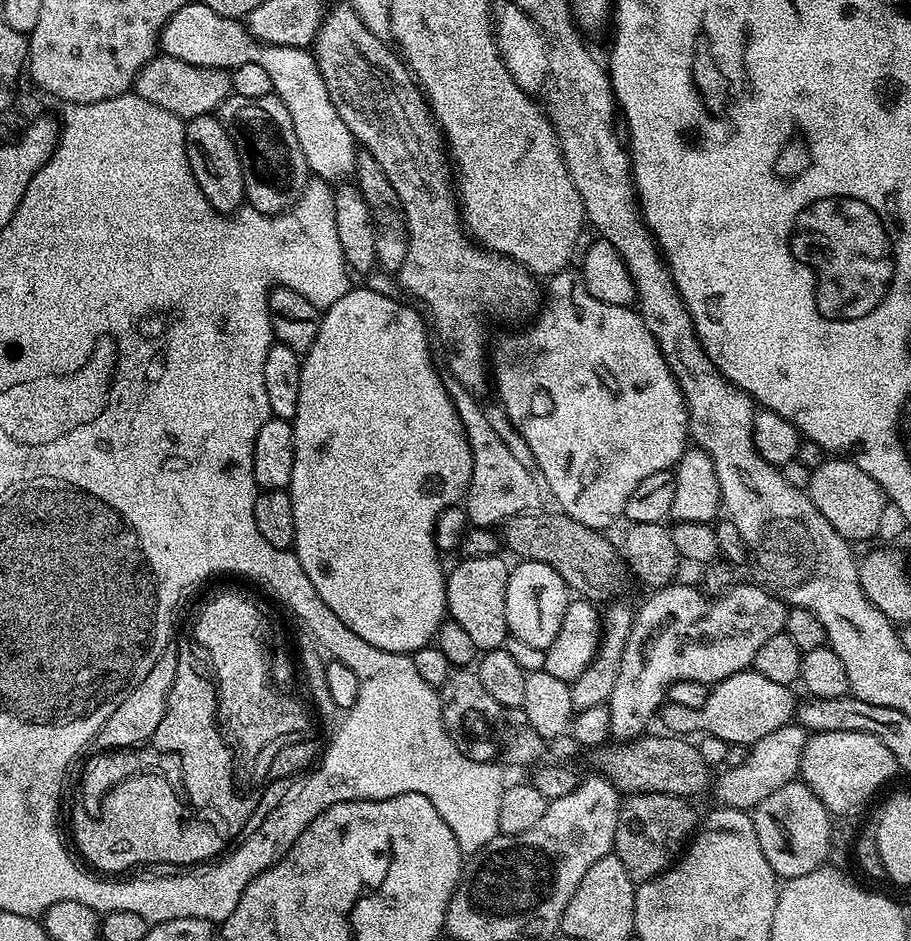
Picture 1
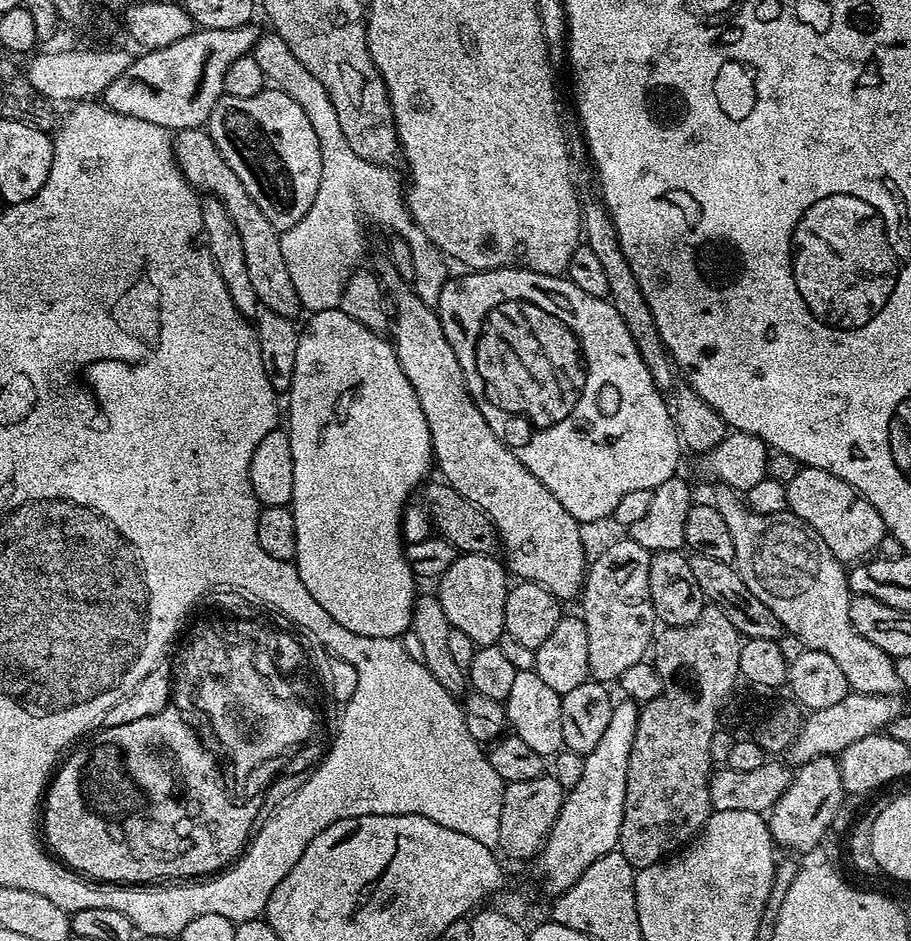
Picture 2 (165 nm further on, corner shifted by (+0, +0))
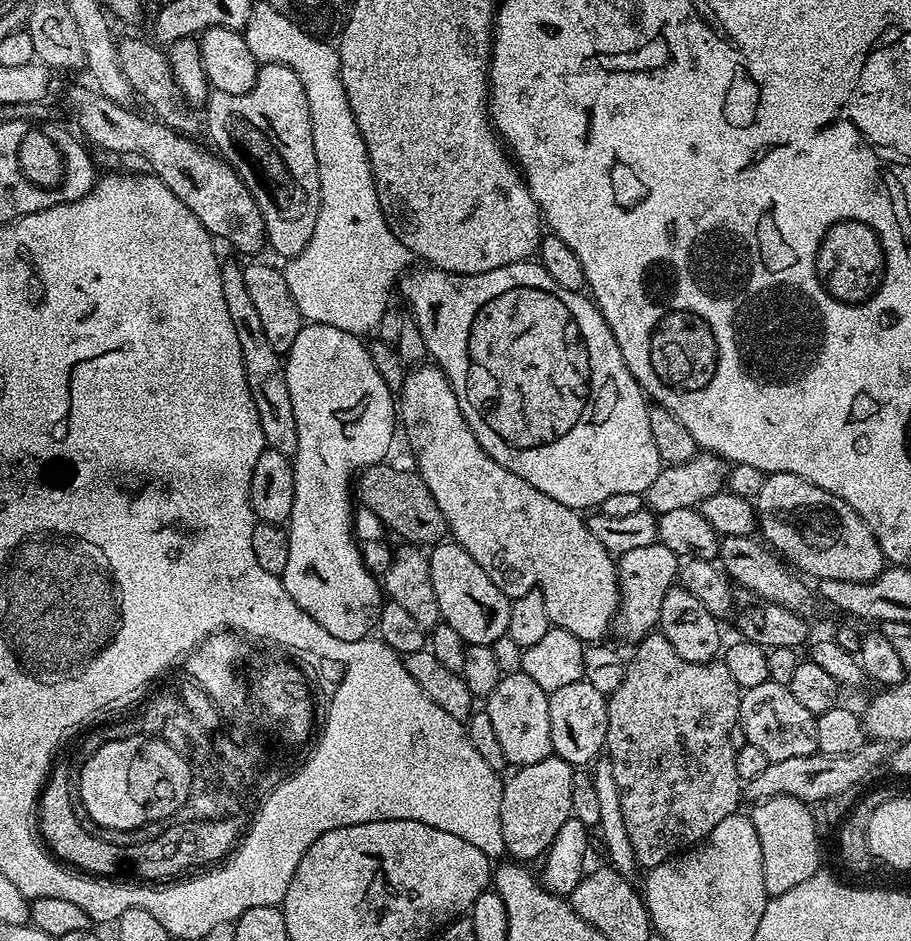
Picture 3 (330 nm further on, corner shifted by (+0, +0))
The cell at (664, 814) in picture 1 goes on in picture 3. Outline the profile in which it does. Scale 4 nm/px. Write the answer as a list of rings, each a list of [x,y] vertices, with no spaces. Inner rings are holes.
[[[659,631],[649,632],[643,640],[635,645],[635,648],[636,657],[627,661],[622,686],[618,686],[618,690],[614,690],[608,697],[608,721],[606,722],[604,747],[606,759],[614,766],[614,782],[618,782],[618,794],[622,802],[622,818],[626,818],[626,834],[630,834],[636,863],[641,869],[647,870],[658,866],[663,860],[669,860],[672,856],[699,844],[701,840],[705,840],[710,834],[710,830],[714,830],[714,826],[718,826],[718,822],[722,822],[722,818],[737,815],[739,808],[736,807],[740,804],[740,796],[742,800],[742,782],[738,778],[738,766],[734,766],[737,749],[730,746],[730,730],[734,730],[734,726],[740,719],[739,706],[742,689],[738,686],[738,682],[734,682],[730,670],[726,670],[723,659],[717,658],[705,664],[686,662],[686,658],[678,658],[674,646],[670,646],[668,639],[660,635]]]

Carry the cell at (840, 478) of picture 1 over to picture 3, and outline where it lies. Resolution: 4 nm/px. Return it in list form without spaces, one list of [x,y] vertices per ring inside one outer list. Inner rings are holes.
[[[770,472],[765,475],[764,481],[762,482],[762,490],[758,490],[754,503],[756,505],[756,523],[758,525],[759,535],[763,537],[781,557],[786,558],[786,556],[789,556],[789,558],[801,568],[801,570],[799,569],[801,573],[809,572],[809,574],[804,574],[807,574],[809,577],[816,576],[815,579],[817,581],[829,580],[830,578],[842,578],[842,582],[866,582],[867,580],[878,578],[878,574],[884,571],[886,561],[882,550],[878,546],[878,542],[874,538],[874,534],[870,530],[870,526],[866,526],[866,522],[863,518],[860,517],[849,504],[842,502],[842,498],[838,498],[834,494],[822,490],[822,486],[814,486],[814,482],[806,482],[806,478],[798,478],[798,474]]]

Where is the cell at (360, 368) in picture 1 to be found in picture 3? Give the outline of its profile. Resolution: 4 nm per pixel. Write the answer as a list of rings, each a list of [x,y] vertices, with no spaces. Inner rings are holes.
[[[305,323],[304,327],[298,330],[298,338],[294,338],[294,346],[290,346],[290,350],[286,353],[284,373],[286,374],[286,386],[290,386],[290,403],[294,405],[294,422],[298,422],[298,450],[292,460],[294,506],[286,525],[288,541],[290,542],[290,555],[286,561],[286,570],[282,579],[290,598],[294,598],[294,602],[298,602],[298,606],[302,606],[302,610],[306,610],[306,614],[310,614],[310,618],[314,618],[314,622],[318,622],[318,626],[322,626],[330,634],[334,634],[334,638],[342,638],[342,642],[362,640],[371,633],[368,632],[371,628],[373,631],[377,627],[380,619],[382,584],[364,565],[363,558],[360,556],[360,544],[353,535],[354,477],[361,470],[369,468],[372,464],[379,464],[387,457],[384,455],[392,448],[392,435],[395,432],[397,435],[398,432],[398,404],[394,399],[394,392],[382,380],[377,367],[371,361],[367,343],[359,335],[348,333],[346,330],[340,330],[335,326]]]

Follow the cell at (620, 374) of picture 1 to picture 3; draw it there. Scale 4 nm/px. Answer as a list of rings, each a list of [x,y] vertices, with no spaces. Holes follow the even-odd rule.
[[[519,260],[517,264],[502,266],[498,270],[490,270],[477,276],[463,276],[431,266],[420,266],[417,272],[414,271],[409,271],[404,276],[406,278],[400,284],[400,292],[412,303],[410,314],[416,320],[418,330],[422,330],[428,356],[436,367],[446,374],[470,430],[474,430],[482,450],[486,450],[486,454],[490,454],[490,458],[494,458],[498,466],[506,466],[506,470],[518,474],[518,478],[526,478],[526,482],[530,482],[534,490],[550,494],[554,502],[562,502],[562,506],[577,510],[595,509],[602,502],[606,502],[610,494],[647,493],[648,487],[654,482],[654,478],[658,478],[662,467],[658,446],[654,446],[654,434],[650,432],[650,404],[644,391],[638,386],[634,374],[630,374],[610,326],[587,295],[558,286],[558,282],[550,278],[543,264],[528,260]]]

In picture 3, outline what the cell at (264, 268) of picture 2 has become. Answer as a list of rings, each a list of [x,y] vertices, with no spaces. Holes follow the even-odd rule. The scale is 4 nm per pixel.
[[[88,88],[70,89],[68,104],[76,115],[79,135],[89,145],[97,144],[108,152],[133,152],[141,156],[152,167],[149,168],[151,175],[158,177],[166,190],[187,206],[214,238],[227,237],[238,251],[249,256],[257,255],[261,248],[263,250],[267,236],[262,212],[249,188],[223,157],[195,144],[191,135],[153,122],[147,115],[139,116],[131,112],[131,107],[116,104],[101,92]]]

